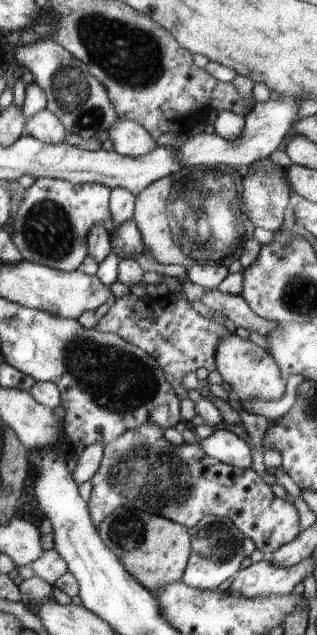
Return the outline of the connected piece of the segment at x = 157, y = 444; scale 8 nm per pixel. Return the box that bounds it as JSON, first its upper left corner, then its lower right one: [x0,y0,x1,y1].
[89,423,301,557]

